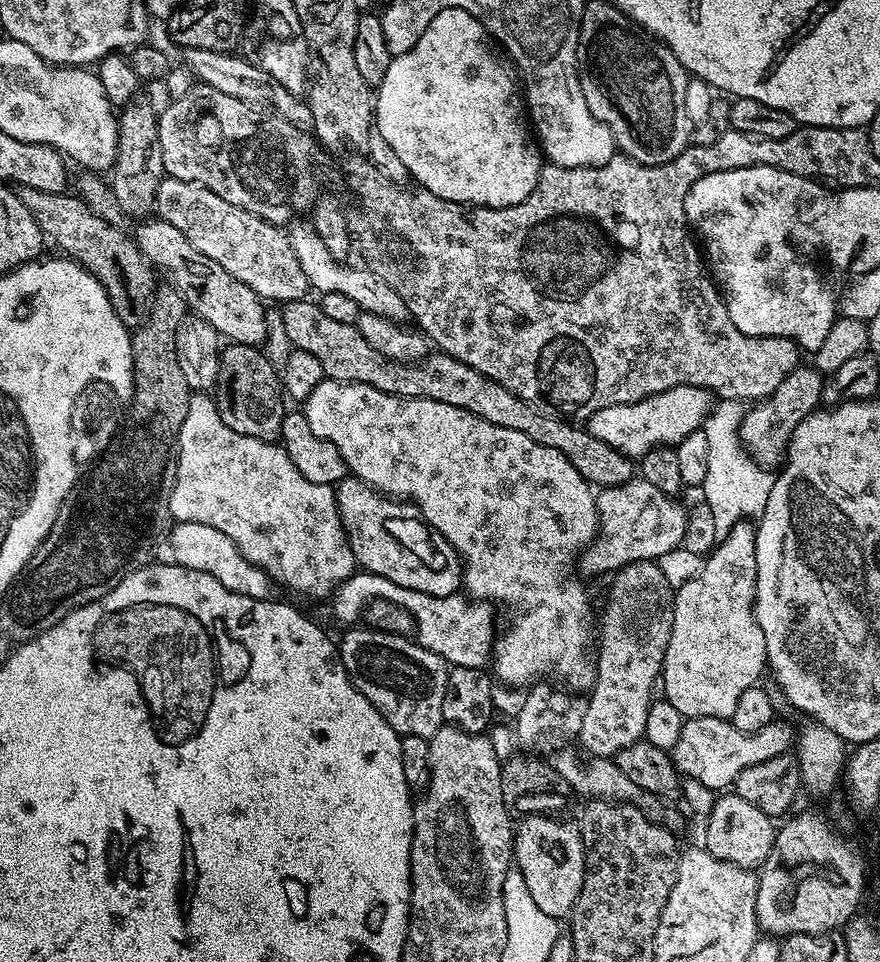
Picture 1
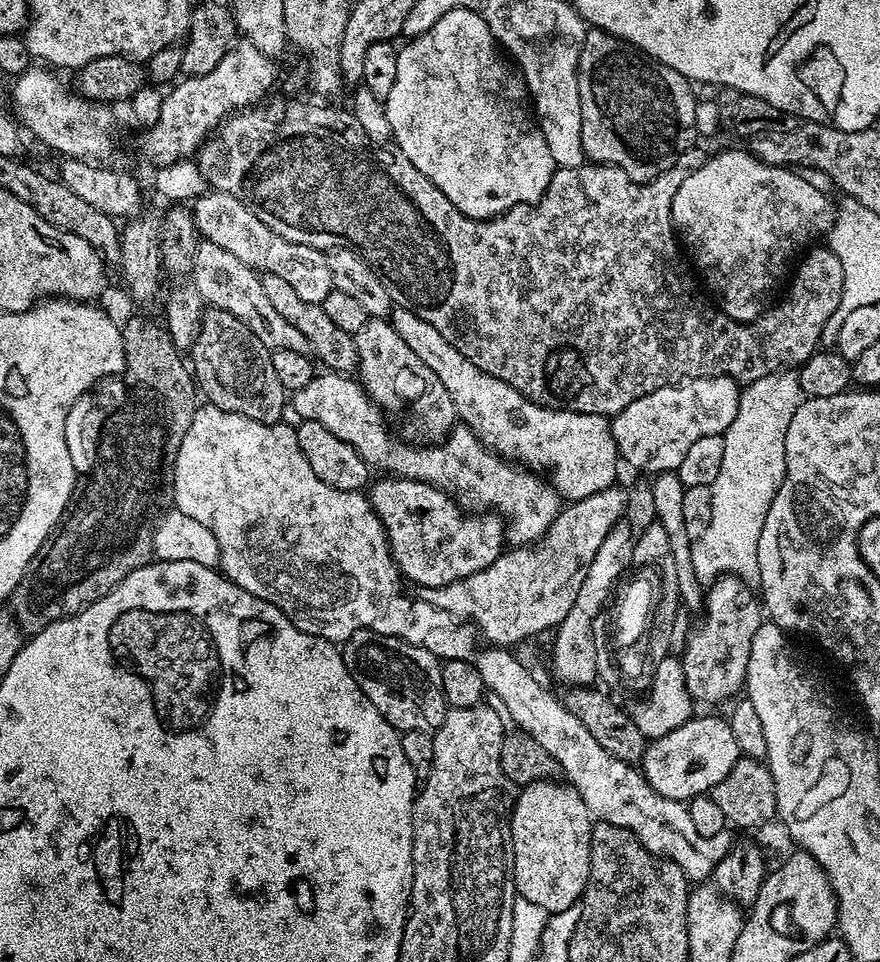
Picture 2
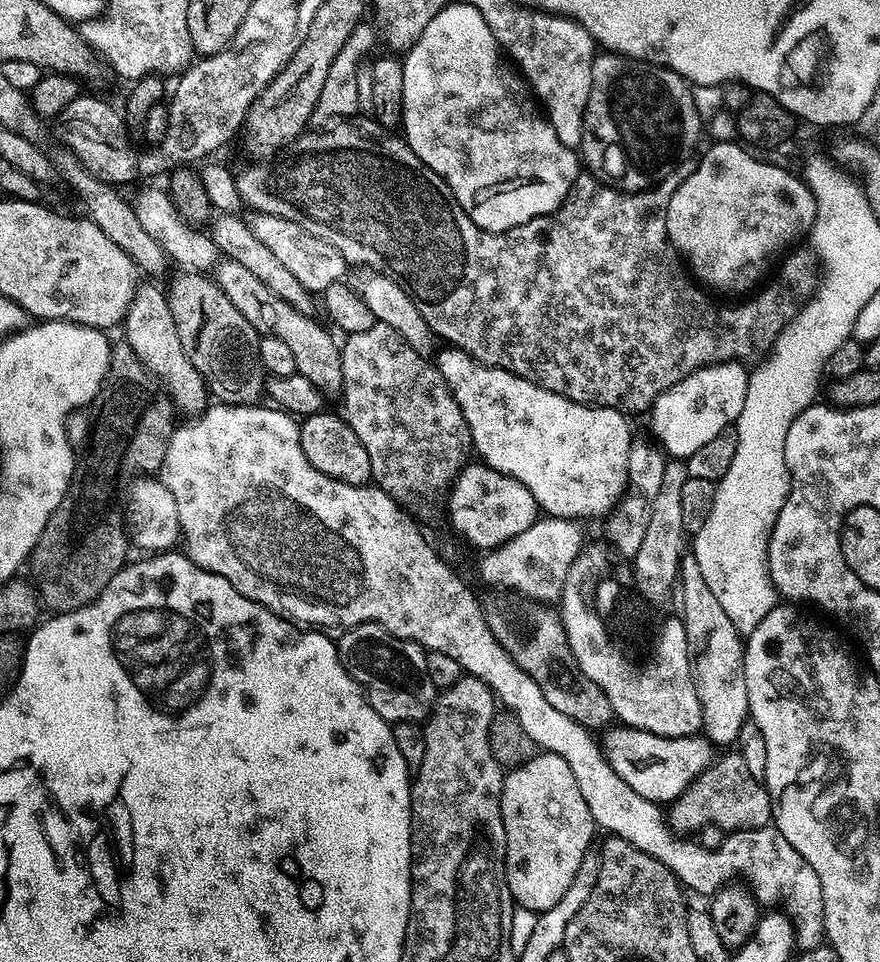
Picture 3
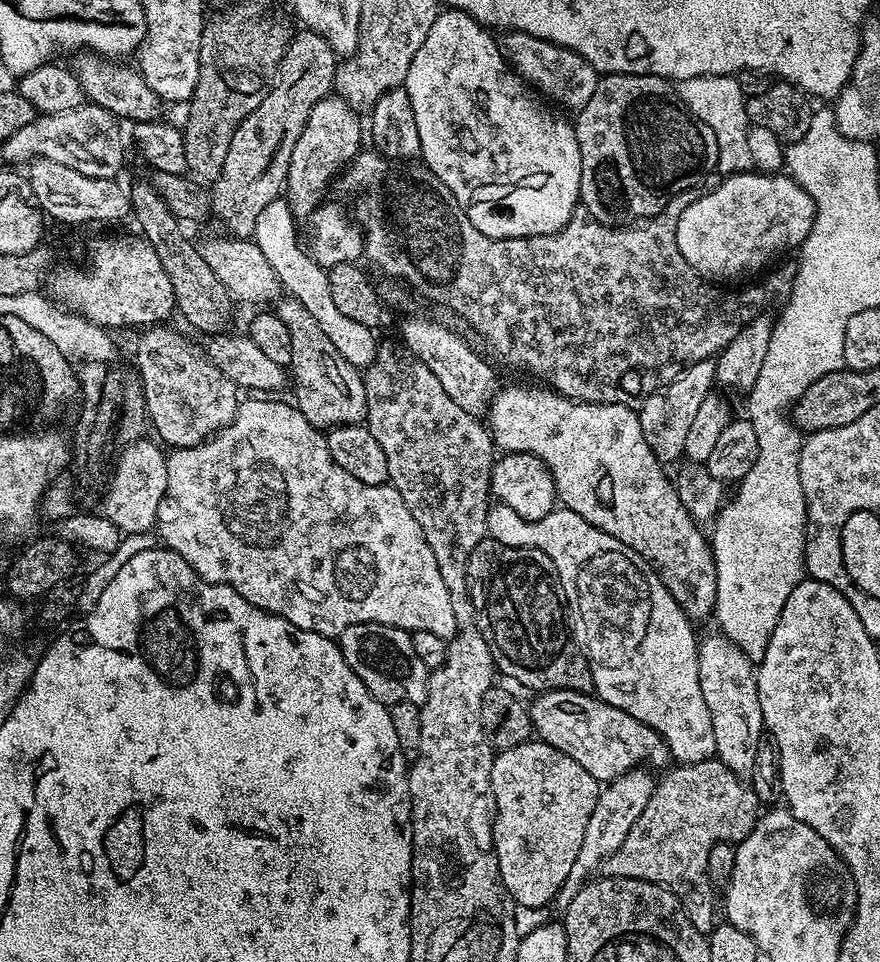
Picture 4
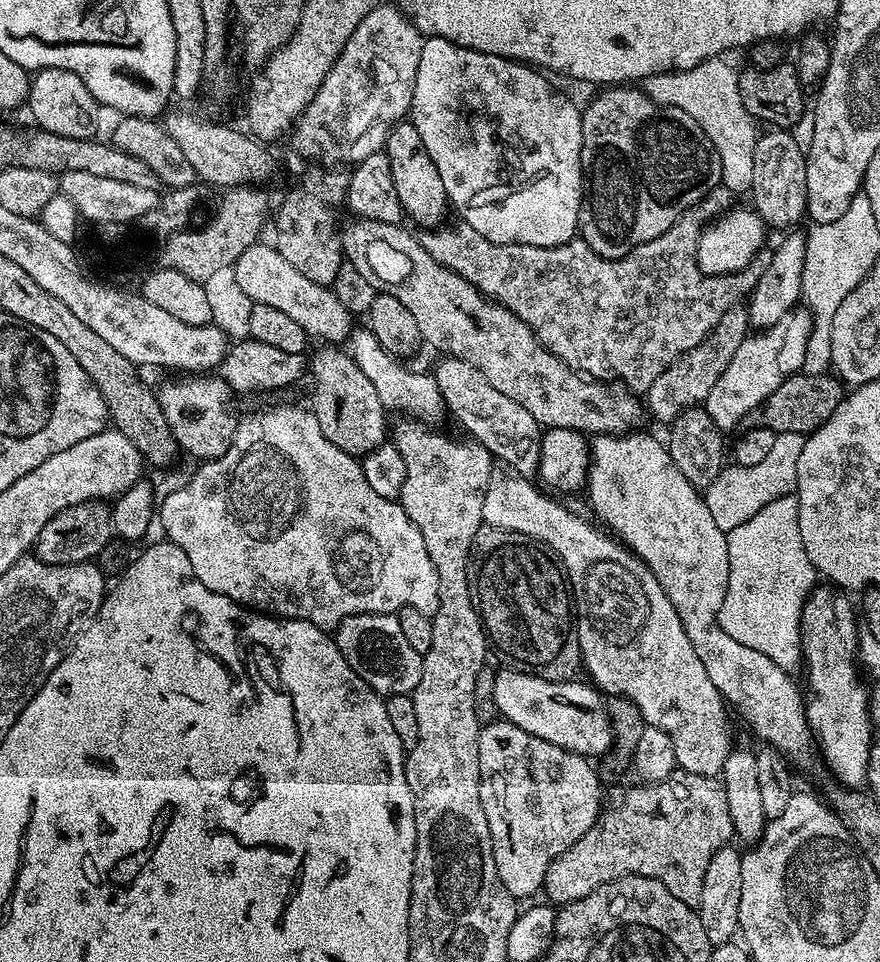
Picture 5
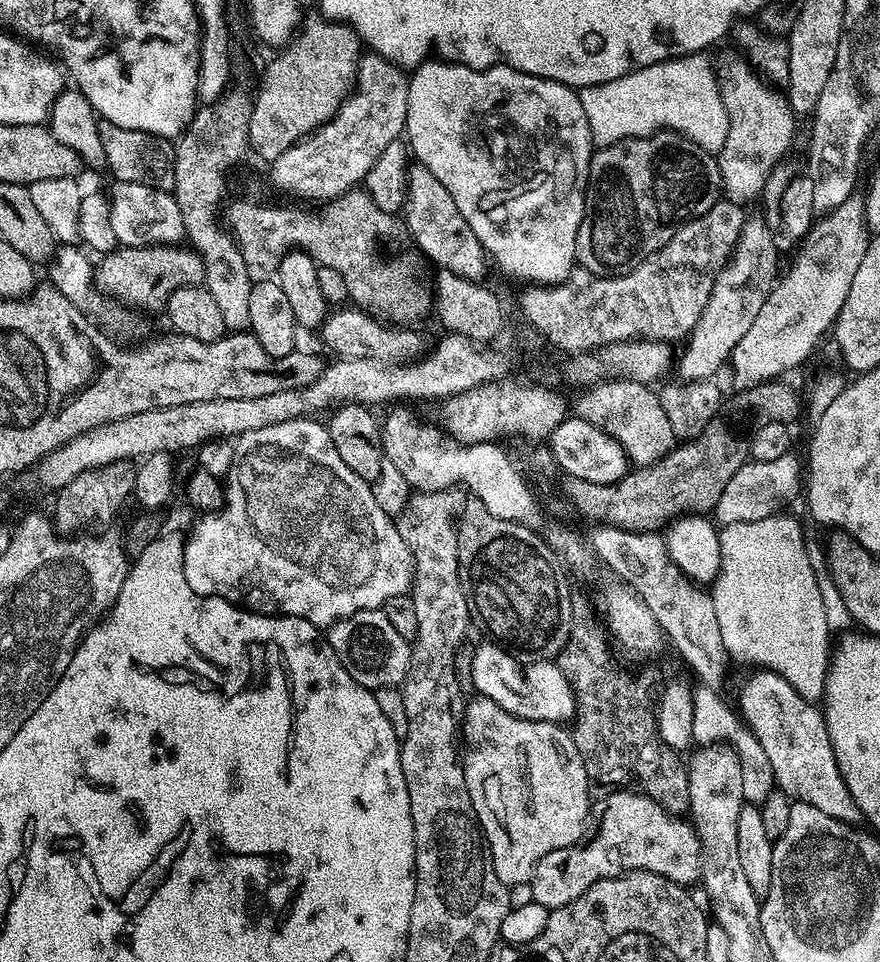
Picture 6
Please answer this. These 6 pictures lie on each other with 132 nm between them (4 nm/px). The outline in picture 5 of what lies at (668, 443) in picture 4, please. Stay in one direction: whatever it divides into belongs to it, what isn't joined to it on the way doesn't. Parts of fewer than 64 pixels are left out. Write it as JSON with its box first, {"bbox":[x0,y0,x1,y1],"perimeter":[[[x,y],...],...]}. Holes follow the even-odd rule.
{"bbox":[646,306,750,426],"perimeter":[[[740,306],[729,310],[701,344],[694,346],[694,350],[690,350],[685,356],[673,362],[663,374],[654,378],[652,385],[646,389],[646,408],[651,419],[653,416],[654,419],[661,420],[664,426],[668,426],[687,408],[703,405],[710,390],[714,387],[714,382],[717,382],[722,372],[726,370],[738,346],[742,345],[749,336],[750,325],[747,311]]]}

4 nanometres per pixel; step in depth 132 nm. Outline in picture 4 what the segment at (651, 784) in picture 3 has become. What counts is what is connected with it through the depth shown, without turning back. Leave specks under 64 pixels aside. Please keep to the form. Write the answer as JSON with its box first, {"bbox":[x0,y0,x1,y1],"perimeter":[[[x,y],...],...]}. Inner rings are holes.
{"bbox":[530,690,670,782],"perimeter":[[[554,690],[539,693],[535,699],[530,704],[535,735],[545,744],[574,758],[574,762],[578,762],[582,770],[586,770],[598,781],[607,782],[618,778],[631,768],[641,767],[645,762],[653,769],[663,769],[663,764],[669,763],[670,753],[666,742],[653,728],[595,695]]]}

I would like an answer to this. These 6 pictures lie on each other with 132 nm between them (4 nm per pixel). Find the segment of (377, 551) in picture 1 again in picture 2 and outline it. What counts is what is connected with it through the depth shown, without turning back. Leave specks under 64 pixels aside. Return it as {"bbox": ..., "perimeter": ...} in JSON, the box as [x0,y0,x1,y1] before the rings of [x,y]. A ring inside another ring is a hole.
{"bbox":[370,478,506,589],"perimeter":[[[403,478],[380,479],[384,480],[378,481],[377,484],[373,486],[372,492],[370,491],[370,503],[372,509],[375,510],[376,517],[380,520],[381,526],[384,527],[385,534],[388,535],[388,547],[392,549],[392,558],[396,562],[396,567],[400,570],[401,577],[403,577],[405,581],[413,580],[414,583],[421,584],[421,589],[445,588],[446,585],[451,584],[453,580],[461,579],[468,576],[471,572],[484,568],[486,556],[483,556],[480,552],[487,550],[488,543],[490,543],[491,540],[498,539],[502,534],[505,535],[506,524],[499,515],[488,514],[492,516],[467,516],[467,514],[455,504],[457,501],[453,499],[445,489],[438,488],[434,484],[423,484],[420,480],[406,480]]]}

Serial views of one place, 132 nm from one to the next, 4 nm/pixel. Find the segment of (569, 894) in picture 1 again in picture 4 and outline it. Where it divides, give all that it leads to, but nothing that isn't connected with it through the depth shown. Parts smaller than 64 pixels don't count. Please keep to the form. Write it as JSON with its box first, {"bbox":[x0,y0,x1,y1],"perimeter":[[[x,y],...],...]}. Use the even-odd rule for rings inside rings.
{"bbox":[492,738,601,908],"perimeter":[[[539,738],[528,739],[524,744],[502,749],[493,755],[492,793],[496,803],[496,820],[492,823],[492,845],[496,848],[498,870],[502,882],[506,886],[508,895],[512,897],[516,904],[521,904],[527,908],[544,908],[555,901],[562,882],[566,882],[566,874],[570,874],[570,866],[574,866],[574,858],[578,858],[578,846],[582,846],[582,834],[586,834],[586,822],[590,822],[590,814],[594,814],[594,806],[600,797],[601,787],[601,781],[596,780],[586,770],[582,770],[582,766],[578,766],[578,762],[574,762],[574,758],[562,754],[554,746],[545,744]]]}

